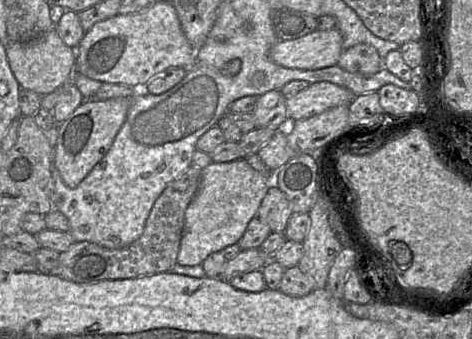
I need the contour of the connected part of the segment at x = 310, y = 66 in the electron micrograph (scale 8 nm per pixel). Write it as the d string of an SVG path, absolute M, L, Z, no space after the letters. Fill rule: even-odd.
M337 28L315 30L294 40L279 40L270 50L276 64L293 69L316 70L337 65L343 37Z

